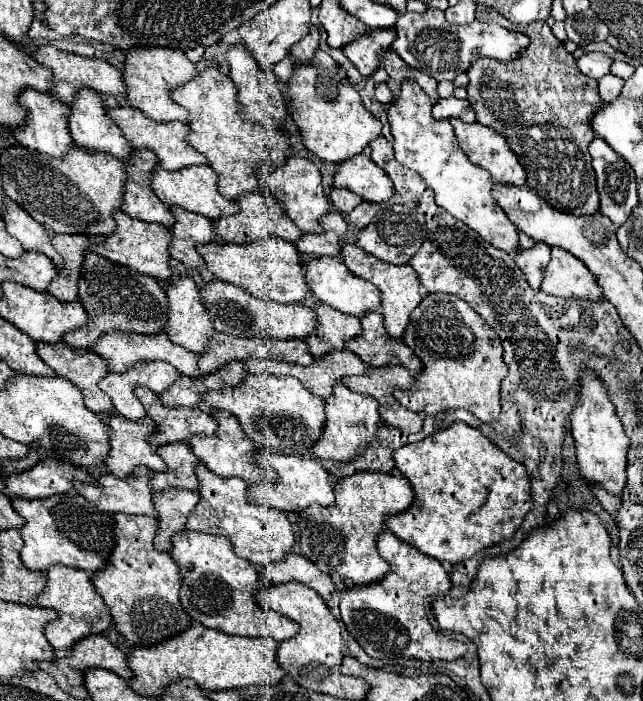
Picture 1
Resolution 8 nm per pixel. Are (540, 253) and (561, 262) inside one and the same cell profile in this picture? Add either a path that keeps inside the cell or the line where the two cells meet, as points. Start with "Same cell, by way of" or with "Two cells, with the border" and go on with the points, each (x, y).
Two cells, with the border (540, 290), (540, 287), (543, 284), (545, 270), (547, 270), (547, 266), (549, 265), (551, 259), (551, 248)

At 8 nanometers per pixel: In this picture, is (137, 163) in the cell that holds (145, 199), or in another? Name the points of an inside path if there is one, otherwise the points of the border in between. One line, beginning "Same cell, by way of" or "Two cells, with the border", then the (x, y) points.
Same cell, by way of (141, 181)

